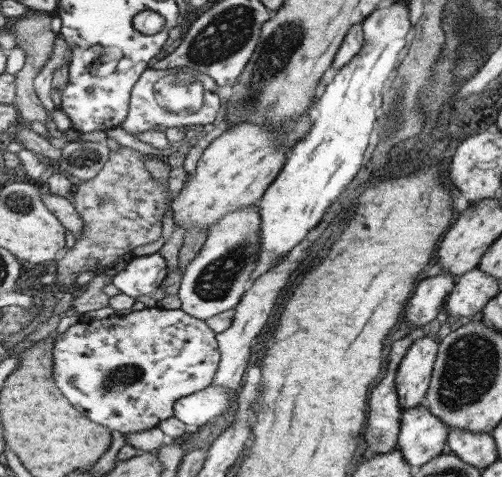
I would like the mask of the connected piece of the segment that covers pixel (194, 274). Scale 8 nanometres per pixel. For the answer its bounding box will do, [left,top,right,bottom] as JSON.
[176,205,261,320]

